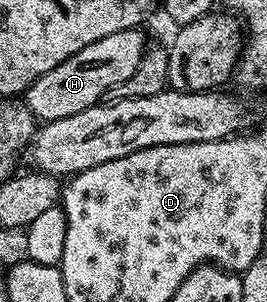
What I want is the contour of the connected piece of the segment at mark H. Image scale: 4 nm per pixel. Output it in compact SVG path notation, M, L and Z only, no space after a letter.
M140 27L119 30L119 34L110 34L107 38L99 38L99 42L91 42L91 46L83 46L79 54L67 58L67 62L59 62L55 70L47 70L47 74L38 78L23 93L23 103L41 122L71 118L71 114L79 114L79 110L102 103L111 89L127 82L127 78L139 70L139 62L147 47L141 31Z

